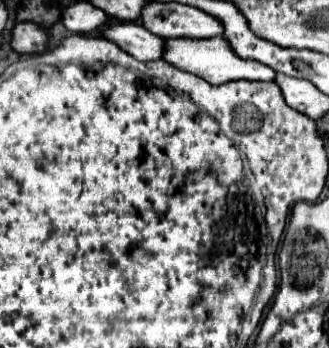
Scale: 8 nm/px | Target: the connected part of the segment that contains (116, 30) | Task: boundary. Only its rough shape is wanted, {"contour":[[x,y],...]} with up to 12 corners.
{"contour":[[142,24],[104,26],[100,36],[136,60],[158,60],[162,38]]}

